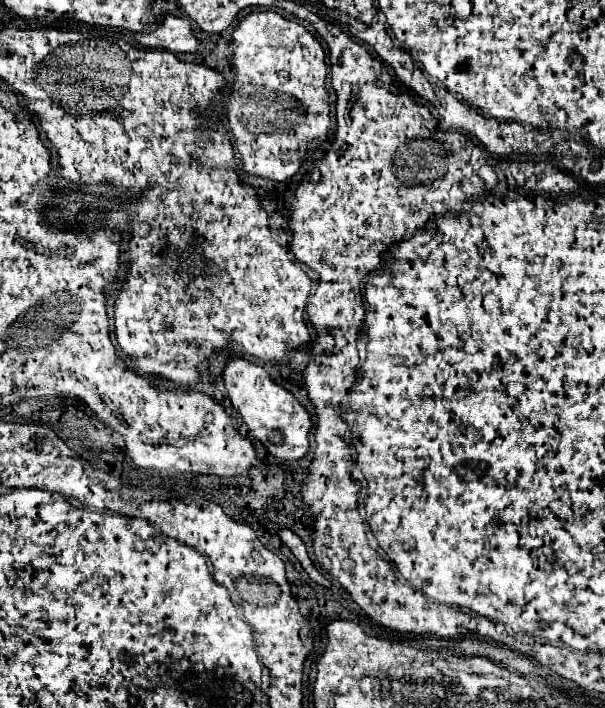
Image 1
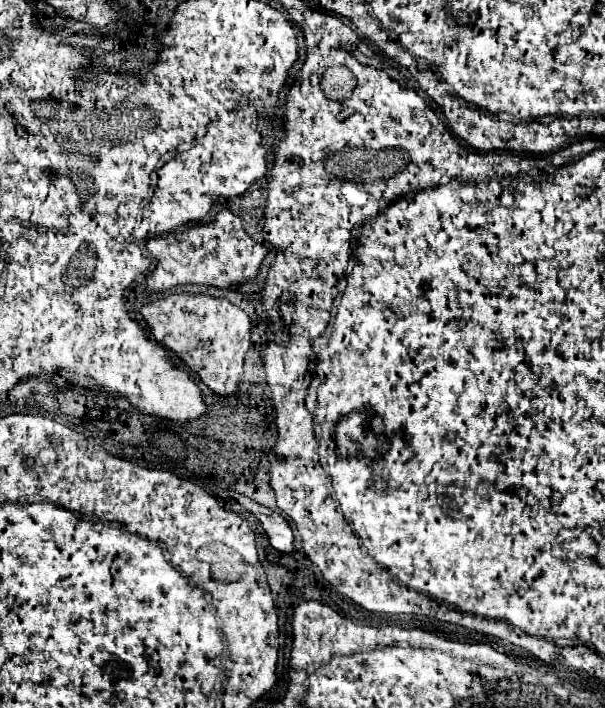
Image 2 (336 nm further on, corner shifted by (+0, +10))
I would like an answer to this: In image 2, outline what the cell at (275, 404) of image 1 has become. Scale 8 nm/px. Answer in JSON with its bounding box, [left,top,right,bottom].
[140,294,250,396]

